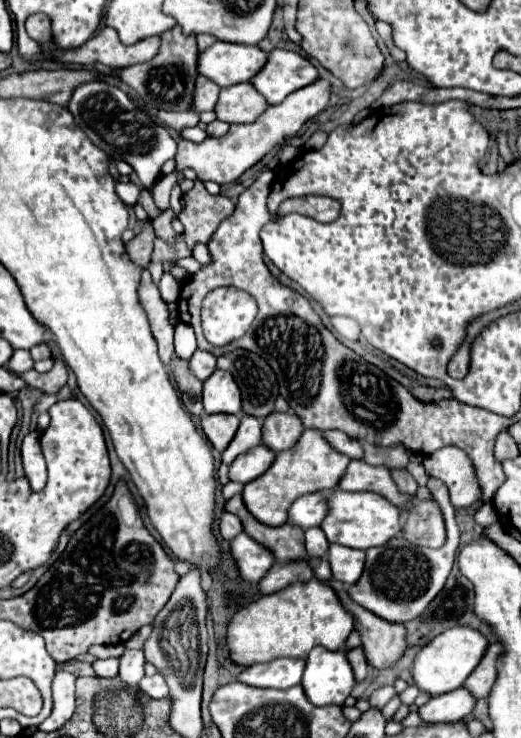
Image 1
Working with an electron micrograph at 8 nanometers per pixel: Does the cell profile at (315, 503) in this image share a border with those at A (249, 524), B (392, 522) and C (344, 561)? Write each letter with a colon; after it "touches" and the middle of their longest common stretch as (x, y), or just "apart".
A: touches (295, 526)
B: touches (326, 509)
C: apart

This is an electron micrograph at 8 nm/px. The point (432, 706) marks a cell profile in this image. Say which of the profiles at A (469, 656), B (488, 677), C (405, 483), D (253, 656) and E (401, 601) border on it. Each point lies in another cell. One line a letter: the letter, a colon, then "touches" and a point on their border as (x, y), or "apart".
A: touches (446, 693)
B: touches (470, 693)
C: apart
D: apart
E: apart

